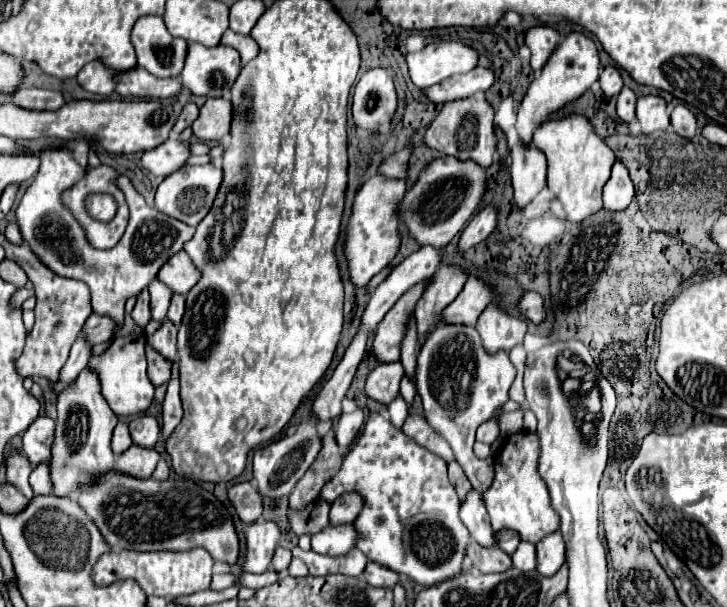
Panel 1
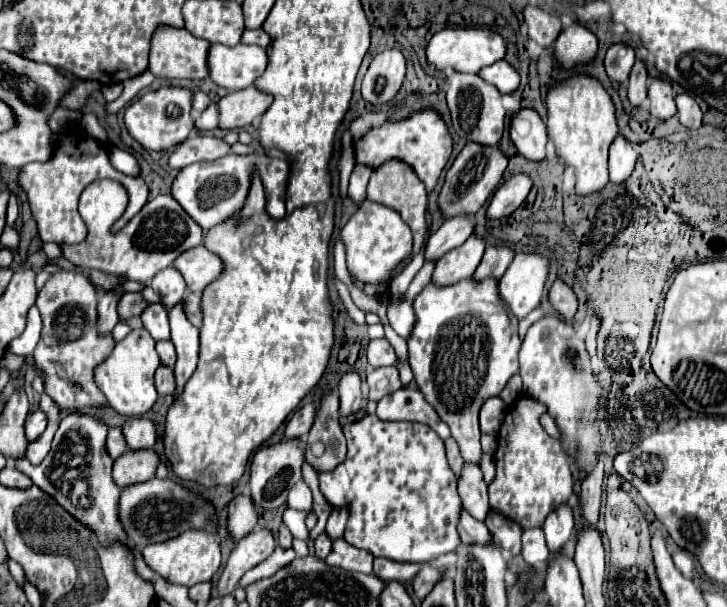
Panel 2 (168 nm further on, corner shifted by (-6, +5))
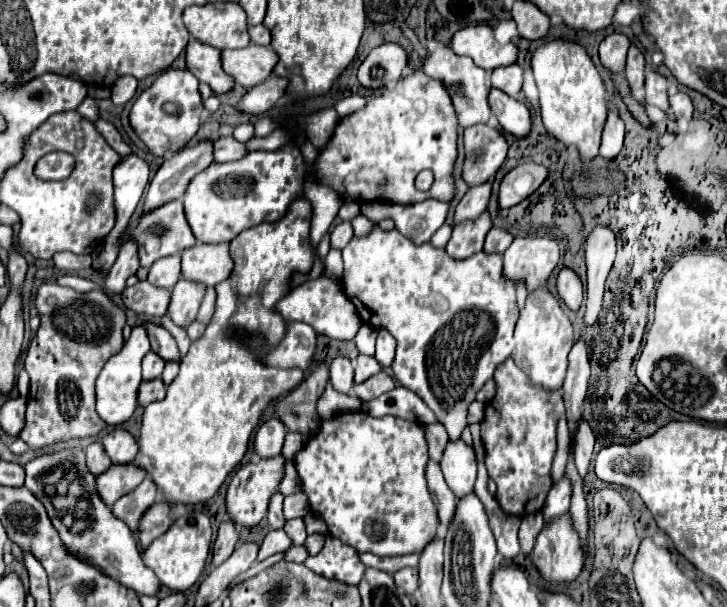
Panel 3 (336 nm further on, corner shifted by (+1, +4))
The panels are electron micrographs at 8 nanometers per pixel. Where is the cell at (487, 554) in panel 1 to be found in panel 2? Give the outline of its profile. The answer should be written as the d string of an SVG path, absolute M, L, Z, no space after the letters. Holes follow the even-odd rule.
M461 509L459 523L457 523L457 533L459 533L463 543L487 543L491 539L491 533L485 527L485 523L477 521L465 509Z

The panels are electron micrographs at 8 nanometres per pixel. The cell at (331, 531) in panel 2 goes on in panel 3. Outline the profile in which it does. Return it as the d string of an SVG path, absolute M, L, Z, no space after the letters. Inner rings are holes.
M316 532L316 534L310 534L310 536L306 538L306 544L304 544L304 546L308 548L310 554L318 554L318 552L322 550L322 546L324 546L324 540L326 540L324 534L318 534L318 532Z

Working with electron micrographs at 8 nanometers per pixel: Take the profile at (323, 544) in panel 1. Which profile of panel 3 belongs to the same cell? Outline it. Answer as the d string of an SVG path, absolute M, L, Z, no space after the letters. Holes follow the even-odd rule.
M292 544L290 548L288 548L288 552L286 552L286 560L290 560L290 562L304 562L308 558L308 550L306 550L306 546L296 546L296 544Z

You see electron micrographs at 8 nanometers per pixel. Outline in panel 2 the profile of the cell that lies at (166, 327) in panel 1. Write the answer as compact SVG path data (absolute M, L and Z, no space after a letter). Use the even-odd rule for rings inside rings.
M159 341L157 343L157 353L161 359L161 365L173 367L175 365L175 347L171 341Z

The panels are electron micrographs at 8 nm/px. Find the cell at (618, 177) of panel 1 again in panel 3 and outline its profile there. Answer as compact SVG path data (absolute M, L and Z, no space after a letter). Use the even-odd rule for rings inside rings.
M610 112L604 132L602 132L600 156L604 160L614 160L622 150L622 142L624 142L624 122L620 120L620 116L616 112Z

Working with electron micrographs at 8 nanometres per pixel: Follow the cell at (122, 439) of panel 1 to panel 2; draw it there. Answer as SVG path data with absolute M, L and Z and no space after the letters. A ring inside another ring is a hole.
M113 427L109 429L107 433L107 441L105 441L105 447L107 447L107 453L111 455L111 459L117 459L119 455L123 455L127 451L127 443L123 439L123 433L119 427Z

